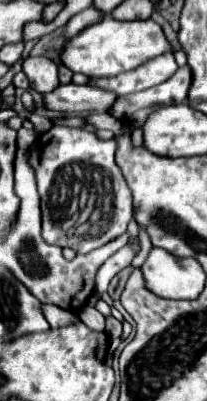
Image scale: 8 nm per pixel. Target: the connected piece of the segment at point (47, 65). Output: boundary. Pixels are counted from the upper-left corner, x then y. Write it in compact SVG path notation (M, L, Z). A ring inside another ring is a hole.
M29 56L23 60L23 72L27 74L31 88L37 90L39 94L49 94L59 86L59 74L57 74L57 64L49 58L43 56Z

